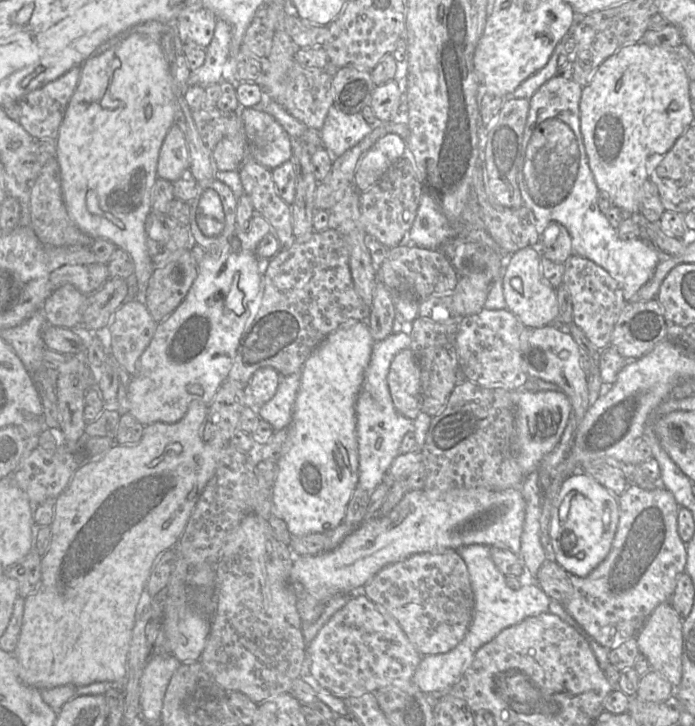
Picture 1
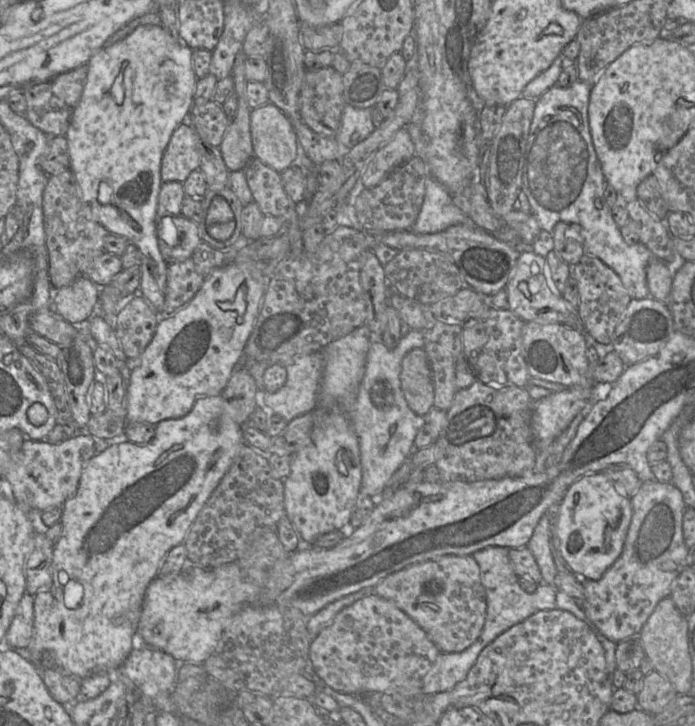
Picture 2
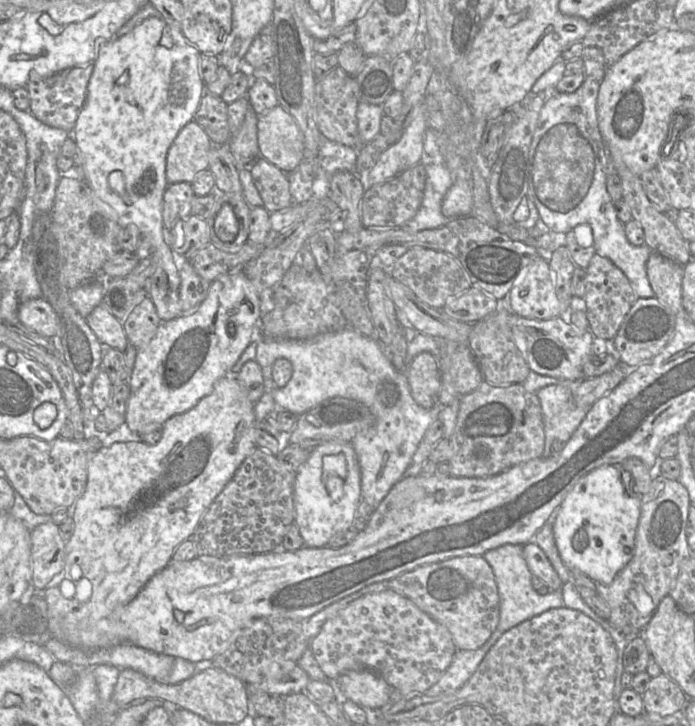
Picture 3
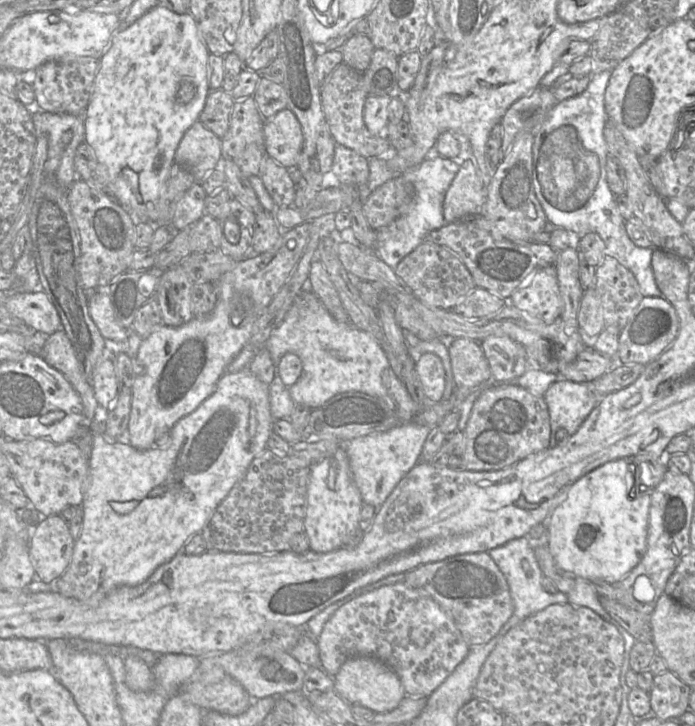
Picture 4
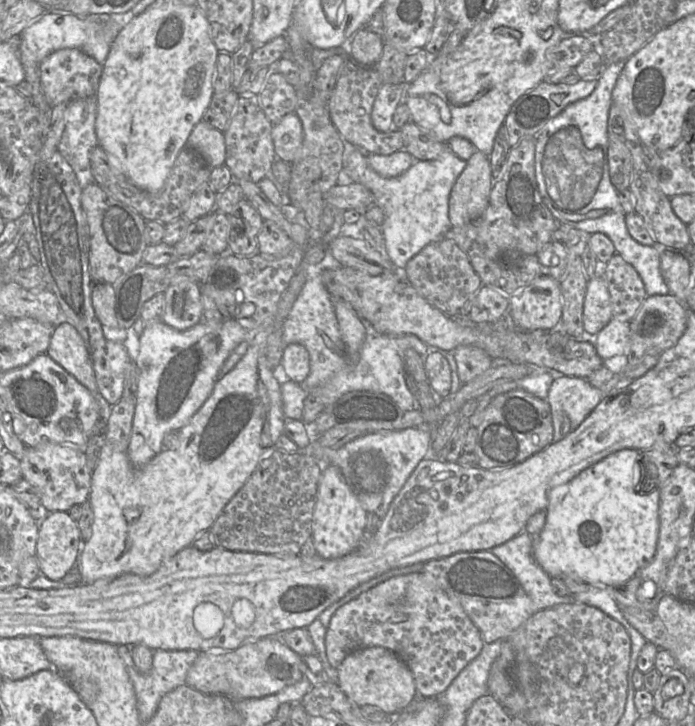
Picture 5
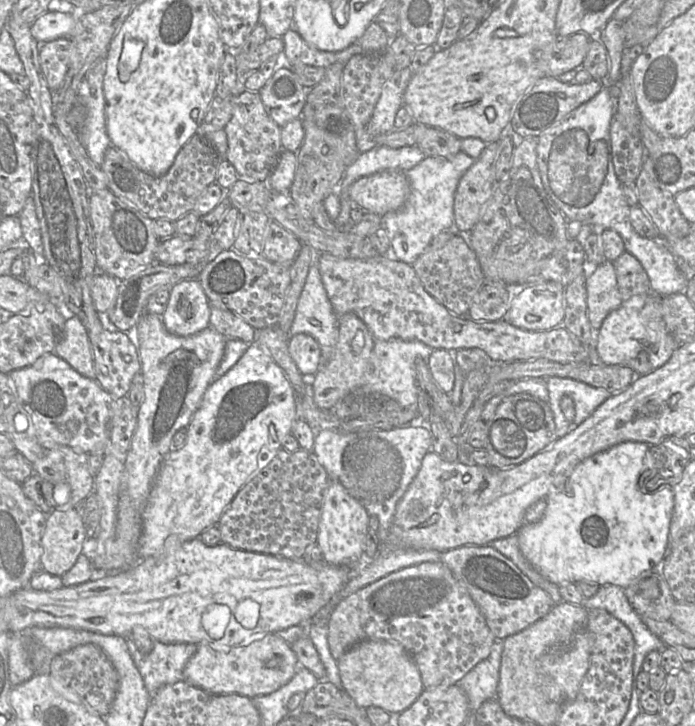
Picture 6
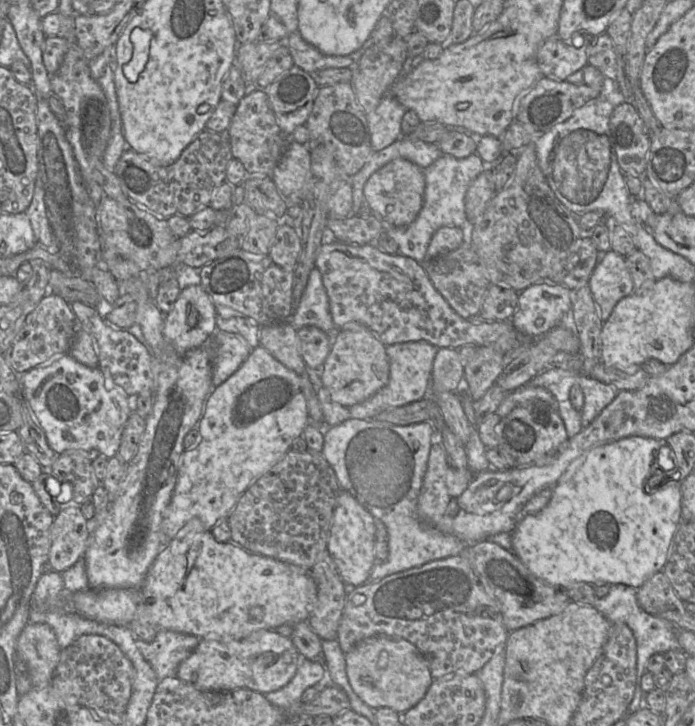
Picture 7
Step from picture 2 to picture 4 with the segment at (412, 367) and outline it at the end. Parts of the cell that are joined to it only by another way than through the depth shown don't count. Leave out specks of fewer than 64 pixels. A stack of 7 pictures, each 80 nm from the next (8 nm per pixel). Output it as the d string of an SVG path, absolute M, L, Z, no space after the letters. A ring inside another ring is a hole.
M425 353L414 365L426 398L431 402L441 401L445 388L445 370L441 359L433 353Z

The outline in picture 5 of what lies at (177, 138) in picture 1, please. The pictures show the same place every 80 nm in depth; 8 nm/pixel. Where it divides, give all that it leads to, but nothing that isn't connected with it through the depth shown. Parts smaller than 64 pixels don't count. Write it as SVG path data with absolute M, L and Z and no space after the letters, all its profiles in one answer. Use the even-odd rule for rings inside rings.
M204 121L195 125L187 139L186 146L200 154L212 169L225 164L224 133Z

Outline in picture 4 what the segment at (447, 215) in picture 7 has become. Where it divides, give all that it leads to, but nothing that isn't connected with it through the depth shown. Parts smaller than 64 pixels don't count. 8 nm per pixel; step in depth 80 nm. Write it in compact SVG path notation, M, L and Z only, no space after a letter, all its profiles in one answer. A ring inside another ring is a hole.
M336 143L330 172L338 177L341 184L360 188L368 182L369 162L358 152ZM438 156L424 159L417 166L402 173L414 185L415 198L407 213L396 218L389 225L376 230L377 240L374 249L383 262L394 269L405 256L425 241L431 231L446 224L443 216L443 201L459 169L460 164L457 161Z

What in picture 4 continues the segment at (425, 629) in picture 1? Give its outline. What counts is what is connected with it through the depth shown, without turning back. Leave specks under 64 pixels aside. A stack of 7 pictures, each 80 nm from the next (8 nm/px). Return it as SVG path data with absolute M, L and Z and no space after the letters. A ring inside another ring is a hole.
M488 552L460 554L420 565L406 572L403 582L435 600L453 619L469 646L490 641L514 611L507 580Z

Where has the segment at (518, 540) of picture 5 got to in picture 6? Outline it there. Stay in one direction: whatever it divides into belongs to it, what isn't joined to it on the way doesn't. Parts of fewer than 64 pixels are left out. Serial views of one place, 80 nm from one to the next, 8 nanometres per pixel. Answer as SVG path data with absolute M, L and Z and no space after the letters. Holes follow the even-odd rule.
M516 534L493 540L488 545L494 547L509 558L532 581L533 584L547 592L555 604L563 601L559 593L559 586L544 578L525 559L520 550Z

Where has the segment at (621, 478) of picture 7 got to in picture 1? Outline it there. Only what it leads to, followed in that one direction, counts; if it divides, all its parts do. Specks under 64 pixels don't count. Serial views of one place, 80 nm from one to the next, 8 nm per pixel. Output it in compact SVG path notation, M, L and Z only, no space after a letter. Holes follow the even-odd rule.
M583 472L564 480L556 496L549 526L555 561L569 574L589 575L609 554L619 523L618 496Z

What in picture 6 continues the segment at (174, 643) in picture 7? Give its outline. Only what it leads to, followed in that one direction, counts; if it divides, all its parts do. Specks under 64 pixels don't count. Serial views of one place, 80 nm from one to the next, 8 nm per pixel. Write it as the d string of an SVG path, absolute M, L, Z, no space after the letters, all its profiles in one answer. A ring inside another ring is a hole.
M130 638L127 639L127 646L150 701L164 685L183 680L183 669L197 650L197 645L192 643L165 644L154 641L152 651L143 654Z

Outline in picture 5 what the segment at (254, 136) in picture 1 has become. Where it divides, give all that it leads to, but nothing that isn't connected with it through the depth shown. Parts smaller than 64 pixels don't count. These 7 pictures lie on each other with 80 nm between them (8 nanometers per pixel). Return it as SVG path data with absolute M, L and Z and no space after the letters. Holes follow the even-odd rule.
M288 113L273 125L272 140L277 159L291 165L297 159L303 143L303 127L300 118Z

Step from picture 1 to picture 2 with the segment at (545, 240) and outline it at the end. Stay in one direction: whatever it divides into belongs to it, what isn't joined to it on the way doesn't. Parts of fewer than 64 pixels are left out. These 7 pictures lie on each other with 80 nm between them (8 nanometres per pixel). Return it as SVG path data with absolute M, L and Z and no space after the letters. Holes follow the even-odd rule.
M559 222L553 231L553 251L567 264L575 265L585 255L581 226Z

